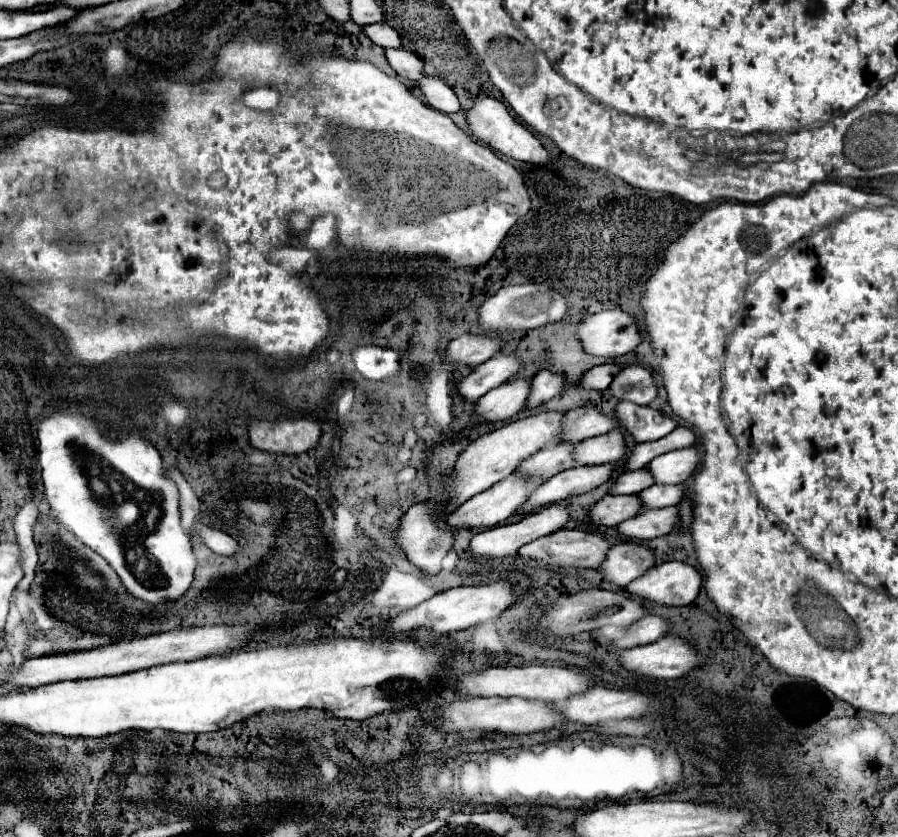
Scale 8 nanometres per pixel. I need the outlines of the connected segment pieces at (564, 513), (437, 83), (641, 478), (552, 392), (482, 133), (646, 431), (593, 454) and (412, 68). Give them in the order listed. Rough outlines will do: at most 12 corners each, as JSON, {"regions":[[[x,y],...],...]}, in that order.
{"regions":[[[540,508],[472,538],[480,558],[514,556],[534,538],[560,530],[568,510]],[[424,74],[416,82],[426,102],[446,114],[460,110],[454,90]],[[646,468],[620,474],[608,494],[640,494],[654,484]],[[542,370],[532,378],[526,408],[538,408],[566,388],[564,378]],[[478,96],[466,122],[504,156],[546,164],[548,152],[506,106]],[[618,402],[618,426],[634,442],[652,442],[676,428],[660,410]],[[622,430],[578,442],[576,466],[620,462],[628,454]],[[386,48],[388,64],[398,76],[416,82],[422,60],[404,48]]]}

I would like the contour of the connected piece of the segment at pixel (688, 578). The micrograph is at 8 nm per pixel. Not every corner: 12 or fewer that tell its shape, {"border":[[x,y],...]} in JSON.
{"border":[[684,562],[652,566],[624,590],[660,606],[686,606],[702,586]]}

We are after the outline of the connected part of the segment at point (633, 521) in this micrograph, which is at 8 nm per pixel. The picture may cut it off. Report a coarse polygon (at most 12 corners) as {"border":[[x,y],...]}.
{"border":[[678,508],[638,512],[616,532],[652,540],[672,532]]}

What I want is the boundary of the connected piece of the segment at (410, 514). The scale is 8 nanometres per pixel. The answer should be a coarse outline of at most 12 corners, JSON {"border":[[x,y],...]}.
{"border":[[414,504],[400,518],[396,546],[420,572],[440,572],[452,534],[434,506]]}

